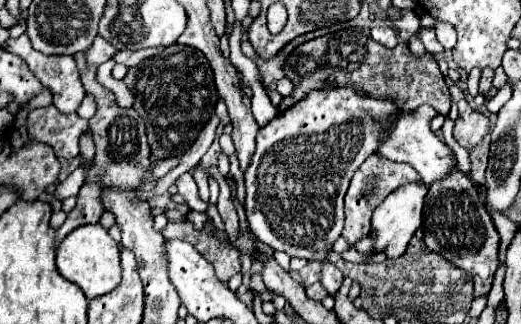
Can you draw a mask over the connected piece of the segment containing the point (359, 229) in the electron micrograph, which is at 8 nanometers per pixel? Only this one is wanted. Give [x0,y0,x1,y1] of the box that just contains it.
[342,153,420,245]

